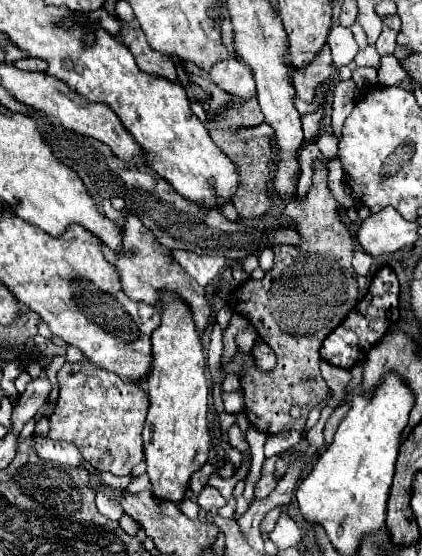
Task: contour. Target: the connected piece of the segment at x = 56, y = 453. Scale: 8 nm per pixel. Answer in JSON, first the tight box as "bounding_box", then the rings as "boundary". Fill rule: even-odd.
{"bounding_box":[34,438,82,466],"boundary":[[[36,438],[34,448],[38,450],[38,454],[48,460],[48,462],[60,462],[60,464],[72,464],[72,466],[80,466],[82,464],[82,456],[78,452],[78,448],[70,442],[54,442],[50,438]]]}

